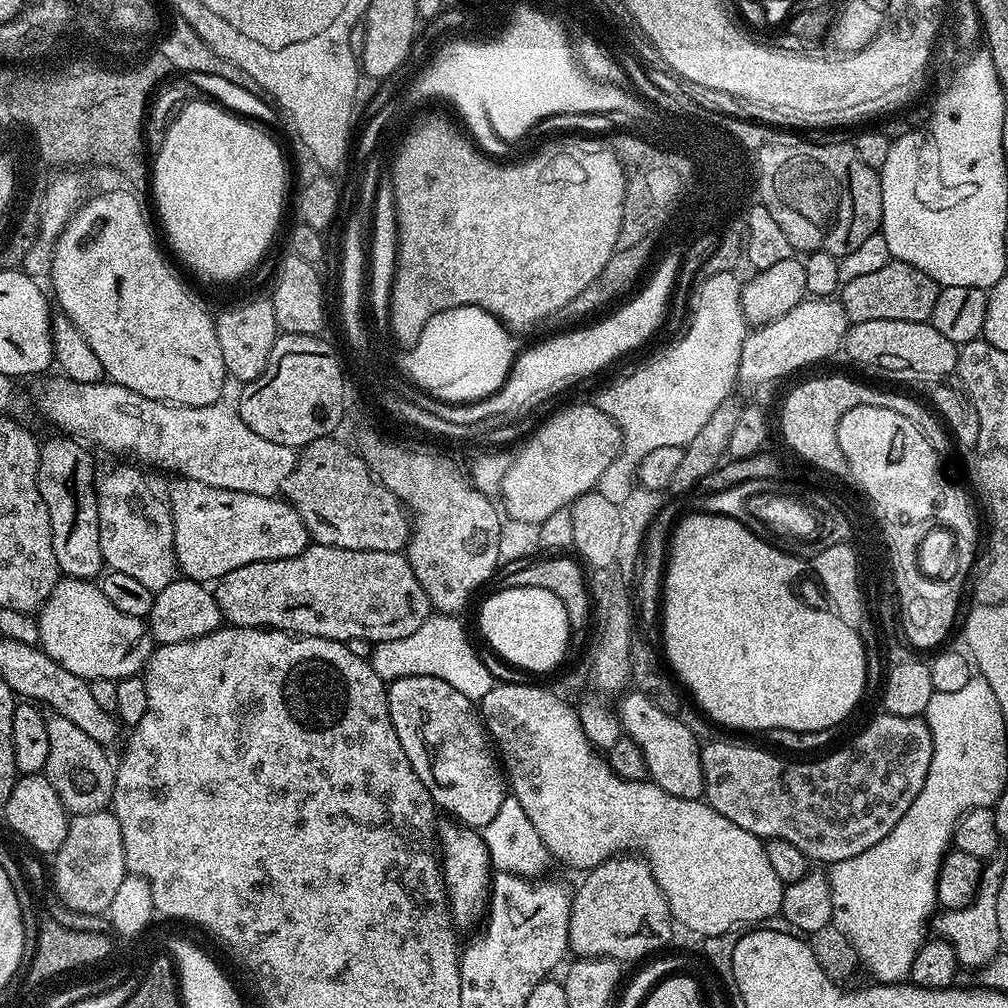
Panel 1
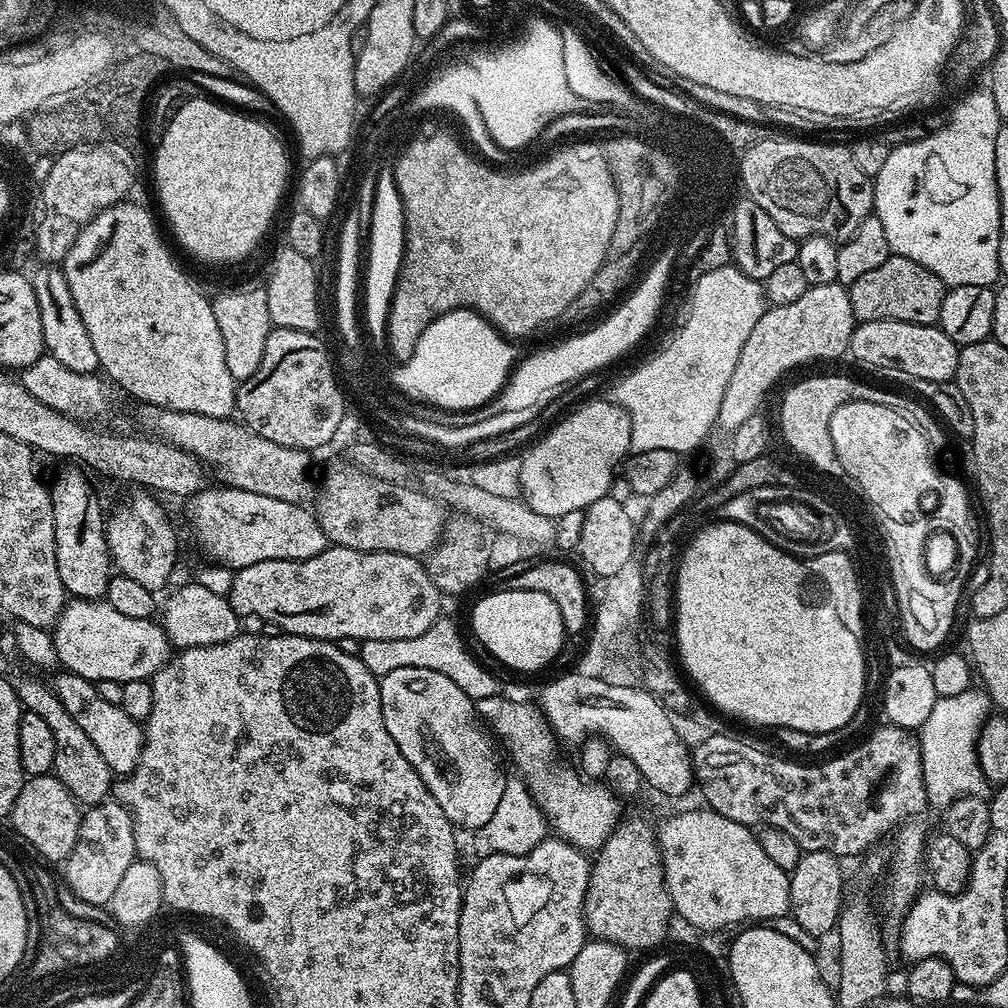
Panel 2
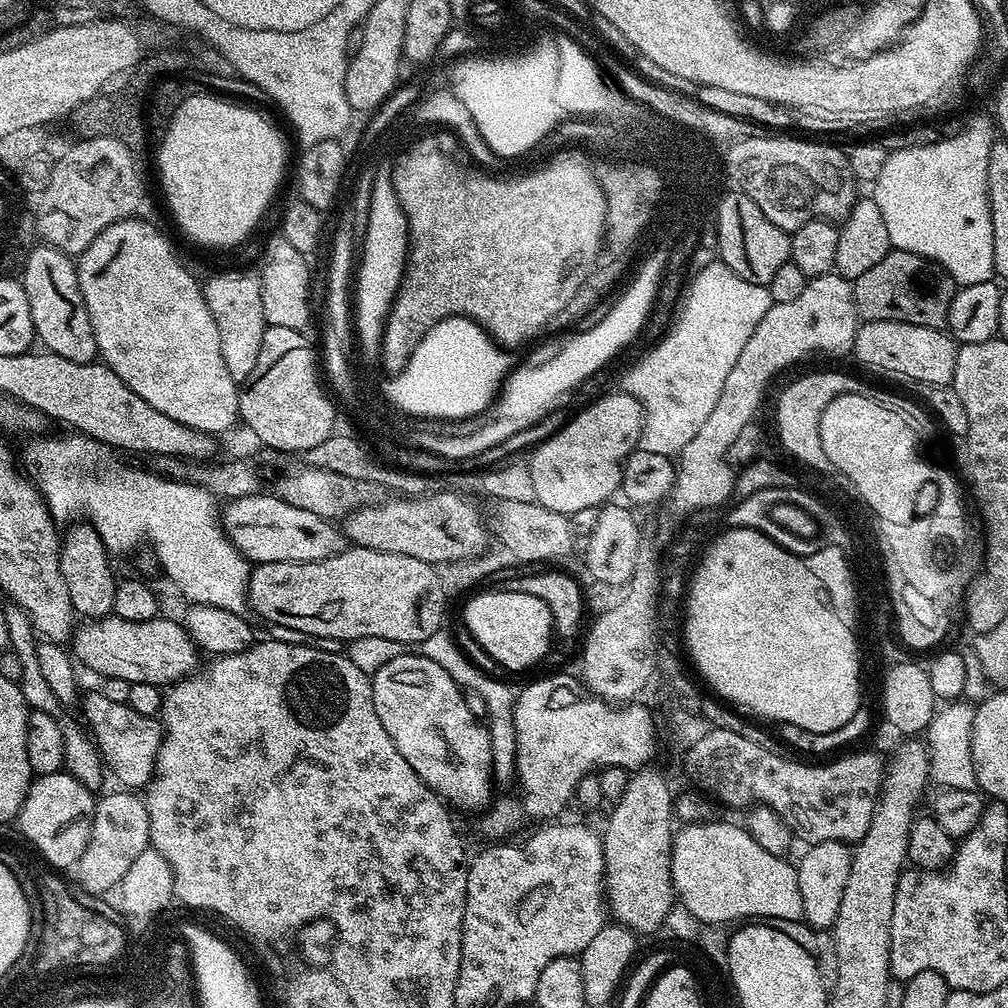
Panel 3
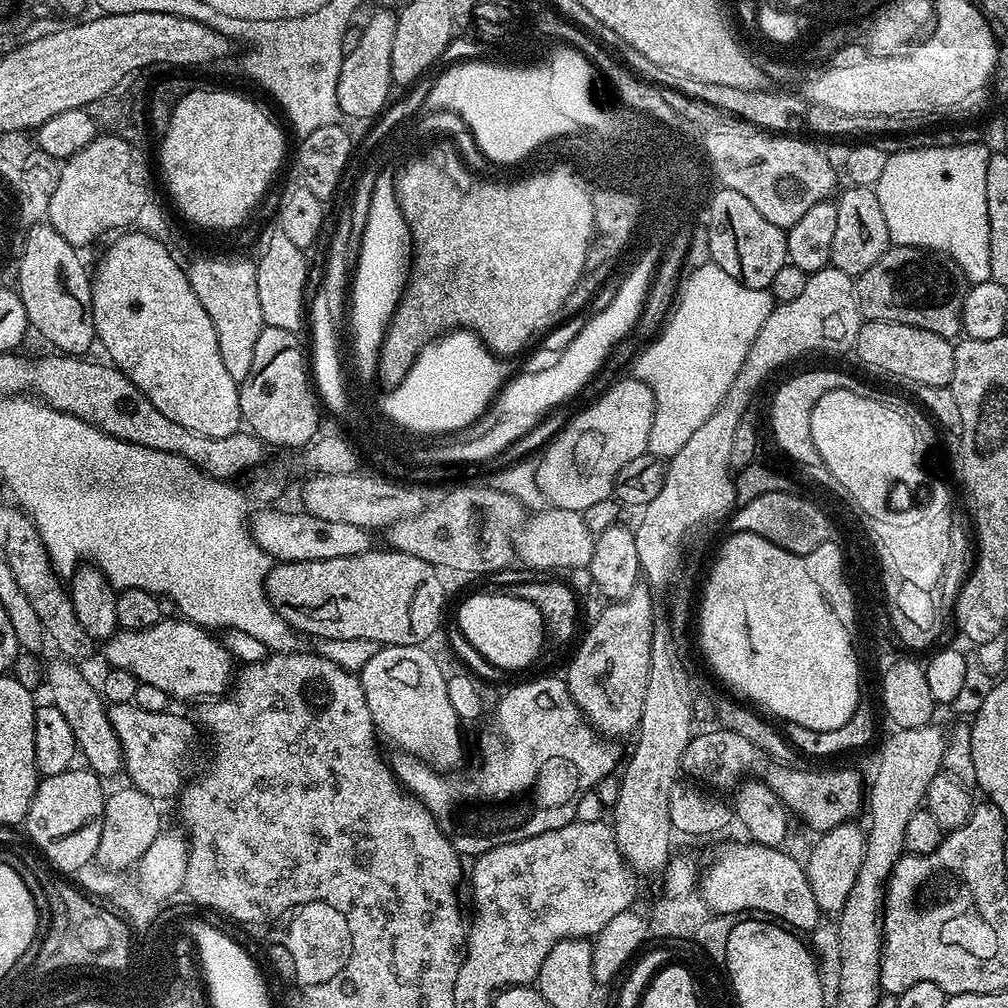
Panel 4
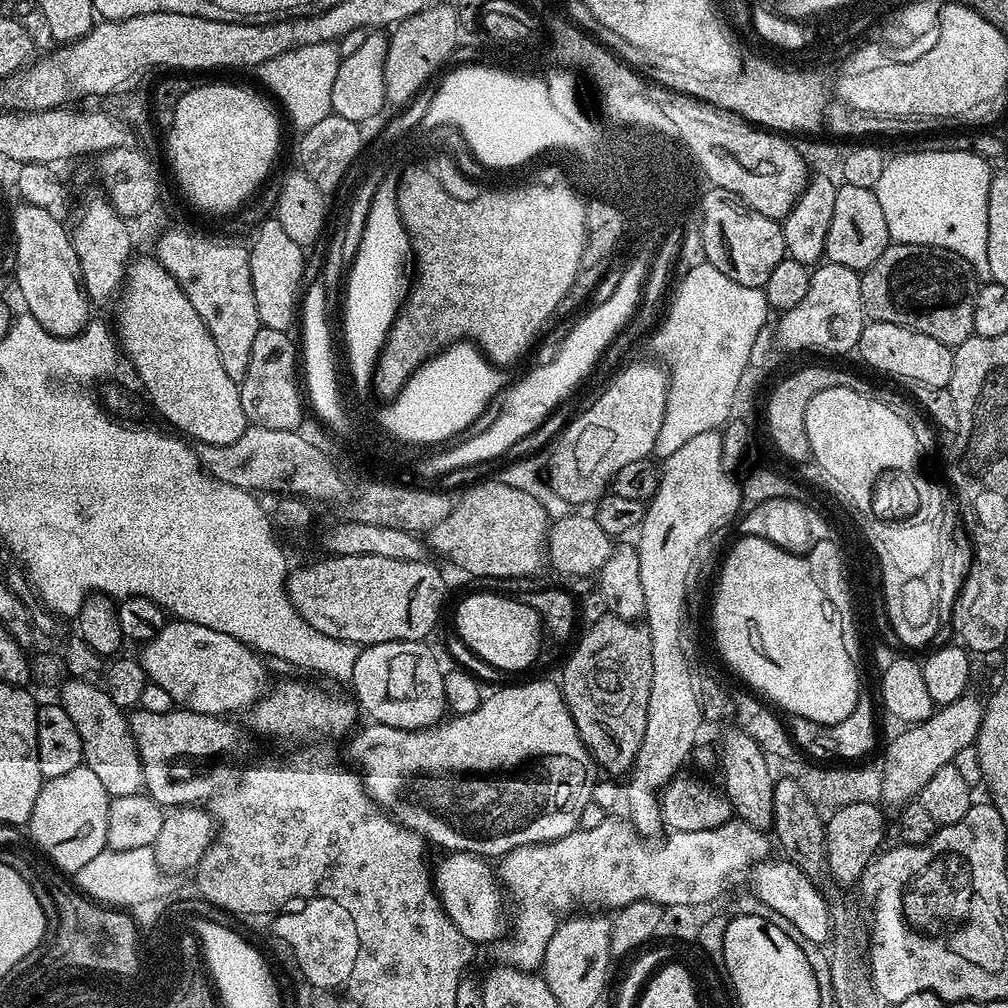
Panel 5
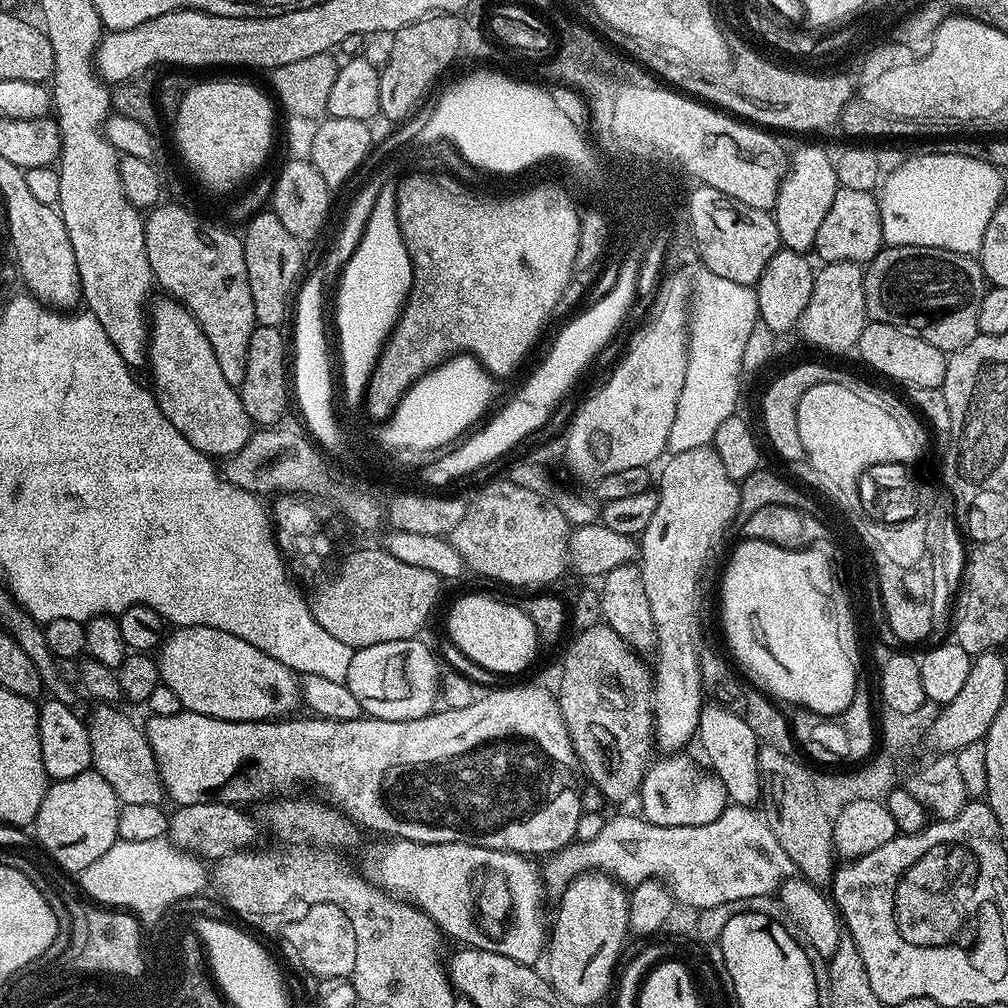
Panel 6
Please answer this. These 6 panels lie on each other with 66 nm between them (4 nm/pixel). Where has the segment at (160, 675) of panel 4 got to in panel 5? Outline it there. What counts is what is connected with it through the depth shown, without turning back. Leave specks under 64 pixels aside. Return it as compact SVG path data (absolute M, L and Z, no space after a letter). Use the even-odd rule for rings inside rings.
M169 619L163 630L139 651L138 659L149 681L162 686L162 690L168 691L170 698L174 698L176 705L188 712L228 718L233 715L231 712L243 713L251 709L253 704L266 695L270 687L268 668L263 664L265 661L253 649L238 642L238 638L230 638L230 634L222 634L222 630L210 630L210 626L198 626L198 622Z

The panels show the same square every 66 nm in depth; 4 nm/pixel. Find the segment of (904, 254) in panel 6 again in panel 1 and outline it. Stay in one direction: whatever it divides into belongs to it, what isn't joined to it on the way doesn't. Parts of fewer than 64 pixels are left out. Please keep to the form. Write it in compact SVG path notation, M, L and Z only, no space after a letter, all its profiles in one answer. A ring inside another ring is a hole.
M889 259L886 266L873 270L871 274L843 281L838 293L842 310L846 310L849 325L858 322L918 322L931 321L934 302L938 302L940 285L922 274L914 266L901 260Z

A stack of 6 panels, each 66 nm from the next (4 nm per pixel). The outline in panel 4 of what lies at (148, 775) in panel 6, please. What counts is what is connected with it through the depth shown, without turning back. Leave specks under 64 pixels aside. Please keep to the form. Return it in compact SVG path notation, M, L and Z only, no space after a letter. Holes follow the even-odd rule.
M56 658L45 669L46 688L50 690L50 702L61 710L69 723L77 742L81 757L86 758L85 765L101 778L120 772L124 766L124 756L120 752L116 731L110 726L106 702L99 689L86 678L77 663L66 658Z

